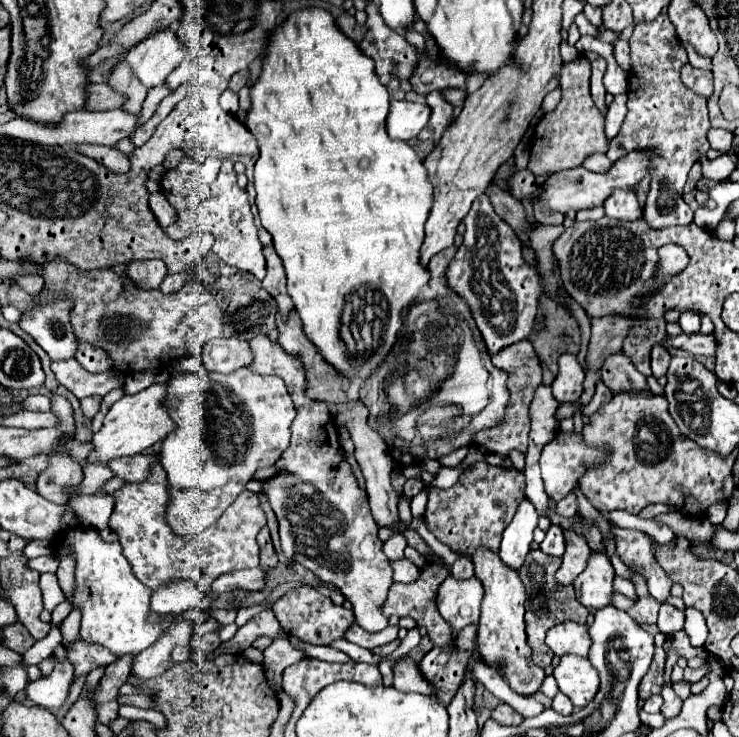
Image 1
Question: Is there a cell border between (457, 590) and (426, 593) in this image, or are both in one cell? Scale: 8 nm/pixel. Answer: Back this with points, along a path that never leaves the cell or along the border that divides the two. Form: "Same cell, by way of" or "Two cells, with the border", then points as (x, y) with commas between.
Two cells, with the border (451, 576), (449, 576), (440, 585), (435, 604), (438, 608), (438, 611), (440, 612), (440, 615), (446, 620), (446, 623), (450, 625), (452, 631)

